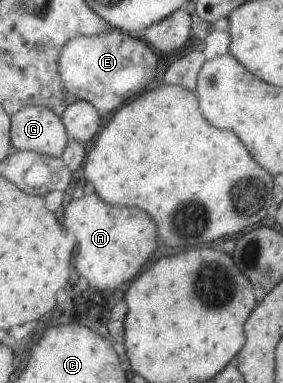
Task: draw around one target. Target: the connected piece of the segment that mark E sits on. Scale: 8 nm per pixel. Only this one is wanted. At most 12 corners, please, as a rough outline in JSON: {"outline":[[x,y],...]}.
{"outline":[[113,28],[66,44],[65,87],[102,114],[153,83],[155,49]]}

